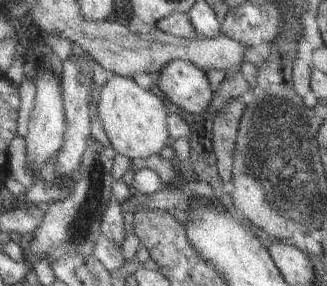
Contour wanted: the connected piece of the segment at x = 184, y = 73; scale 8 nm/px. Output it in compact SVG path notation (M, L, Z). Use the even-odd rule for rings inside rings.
M173 59L153 77L167 99L189 113L203 113L213 99L205 71L189 59Z

